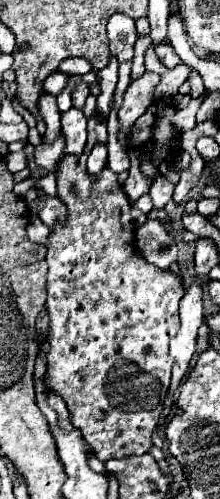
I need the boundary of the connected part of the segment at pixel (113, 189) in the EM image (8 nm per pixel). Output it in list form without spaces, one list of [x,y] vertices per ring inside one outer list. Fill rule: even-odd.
[[[111,56],[109,64],[101,70],[97,70],[97,84],[101,88],[99,96],[97,96],[97,112],[89,118],[87,128],[89,128],[89,138],[85,144],[85,150],[81,156],[63,156],[57,164],[57,198],[67,206],[67,220],[65,222],[55,222],[55,226],[51,228],[49,240],[47,240],[47,264],[49,264],[49,274],[47,274],[47,312],[49,312],[49,332],[47,332],[47,340],[51,344],[51,352],[49,352],[49,372],[47,372],[47,384],[51,390],[55,390],[67,404],[67,410],[71,414],[71,422],[75,428],[83,430],[83,436],[87,440],[87,444],[93,446],[93,452],[97,454],[99,460],[111,460],[111,458],[123,458],[123,456],[139,456],[145,454],[153,442],[151,442],[151,432],[159,422],[159,416],[163,412],[163,402],[169,390],[169,380],[171,380],[171,354],[169,354],[169,340],[175,336],[175,332],[179,330],[179,300],[185,296],[185,288],[181,282],[181,276],[171,272],[171,270],[161,270],[155,268],[153,264],[147,264],[147,260],[143,260],[143,256],[137,254],[135,248],[135,226],[131,222],[131,200],[127,198],[127,194],[123,192],[123,188],[117,182],[117,174],[113,170],[109,170],[109,166],[103,168],[101,176],[91,176],[85,168],[87,156],[91,152],[91,148],[95,144],[105,144],[107,142],[107,114],[111,110],[111,100],[113,100],[113,92],[115,92],[115,84],[117,84],[117,58]]]

